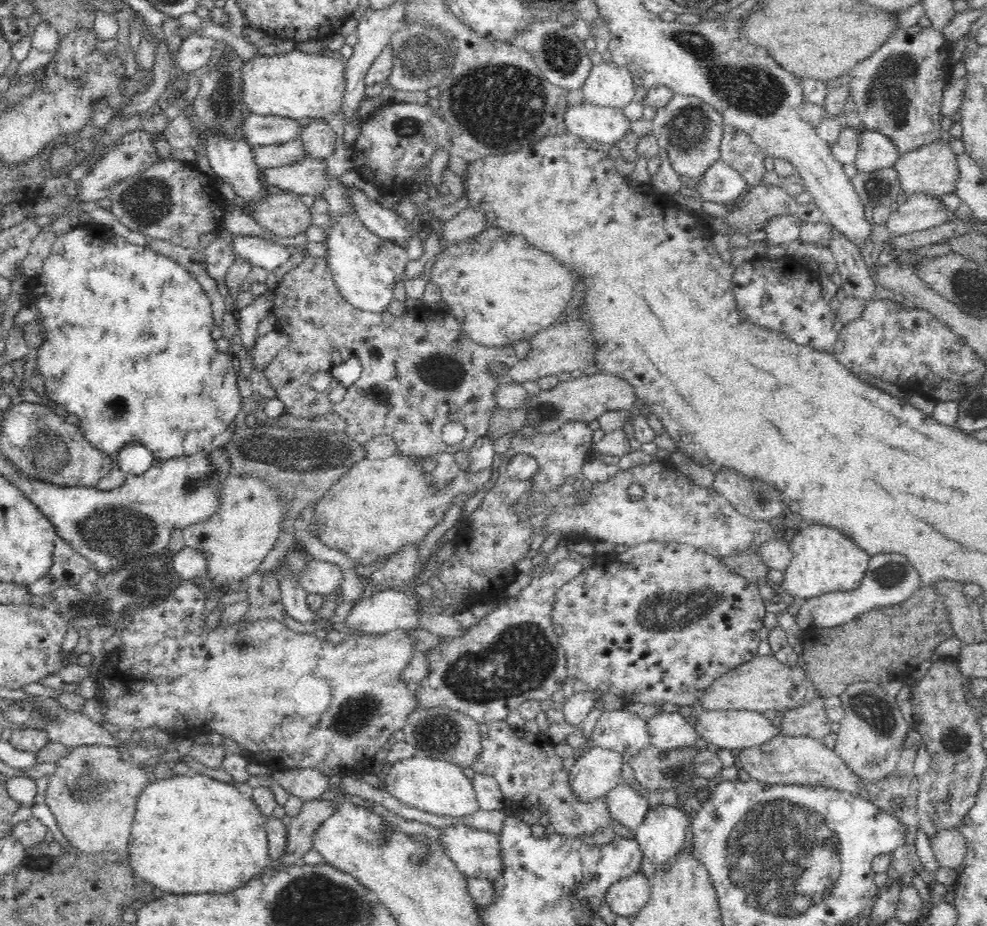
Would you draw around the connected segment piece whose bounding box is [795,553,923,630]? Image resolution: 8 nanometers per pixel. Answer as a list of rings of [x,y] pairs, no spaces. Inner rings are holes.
[[[881,553],[871,558],[868,571],[858,589],[840,593],[827,593],[802,601],[801,610],[795,620],[802,630],[816,627],[836,627],[848,623],[859,614],[870,610],[905,602],[922,586],[917,569],[906,556],[896,553]]]

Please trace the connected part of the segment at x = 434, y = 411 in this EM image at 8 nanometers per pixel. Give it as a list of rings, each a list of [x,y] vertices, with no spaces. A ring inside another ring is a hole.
[[[312,255],[306,256],[305,259],[296,265],[293,269],[288,271],[282,279],[279,281],[277,287],[273,290],[275,294],[274,306],[272,307],[272,312],[276,315],[277,318],[277,331],[281,331],[289,336],[289,341],[285,347],[282,347],[276,354],[276,356],[269,362],[268,366],[265,368],[265,377],[269,380],[269,383],[274,387],[276,391],[277,398],[282,400],[285,404],[285,410],[288,414],[295,416],[296,418],[308,418],[308,419],[317,419],[324,414],[328,414],[332,410],[334,403],[328,399],[330,396],[330,391],[334,390],[338,386],[339,382],[336,379],[332,379],[328,388],[323,392],[316,392],[310,387],[310,376],[316,374],[316,372],[329,372],[332,373],[332,368],[336,368],[332,359],[332,352],[338,350],[341,355],[342,362],[348,362],[348,358],[352,356],[358,356],[360,364],[362,364],[362,373],[360,378],[349,386],[346,390],[345,395],[342,400],[342,416],[347,423],[345,432],[352,439],[355,440],[358,444],[366,444],[372,437],[378,435],[388,435],[396,441],[398,452],[404,457],[414,457],[417,459],[423,460],[427,457],[436,457],[438,454],[454,454],[458,451],[468,451],[472,448],[472,445],[478,438],[486,436],[489,432],[489,426],[491,425],[492,415],[494,410],[500,407],[495,399],[494,393],[498,388],[500,380],[496,379],[496,375],[493,375],[489,372],[489,367],[493,362],[504,362],[506,367],[512,367],[516,365],[519,361],[518,356],[512,346],[500,346],[500,347],[487,347],[477,342],[474,342],[463,330],[462,323],[459,322],[459,319],[456,318],[450,312],[442,312],[436,310],[433,306],[430,305],[420,305],[416,306],[415,309],[407,310],[406,313],[400,314],[398,317],[390,314],[388,311],[383,313],[371,313],[358,309],[352,306],[338,290],[336,283],[334,282],[331,270],[329,269],[329,263],[327,258],[324,257],[313,257]],[[448,422],[462,422],[463,427],[465,428],[465,438],[464,440],[457,445],[448,445],[442,439],[442,428],[448,424]]]

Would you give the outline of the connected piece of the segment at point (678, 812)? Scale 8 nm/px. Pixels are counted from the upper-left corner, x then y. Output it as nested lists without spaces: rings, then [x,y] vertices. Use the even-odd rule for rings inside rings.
[[[682,805],[651,807],[644,822],[634,830],[643,856],[654,866],[673,861],[686,841],[690,821]]]

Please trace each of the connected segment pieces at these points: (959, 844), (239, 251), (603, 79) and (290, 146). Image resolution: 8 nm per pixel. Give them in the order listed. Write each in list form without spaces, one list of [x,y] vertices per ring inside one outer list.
[[[959,827],[940,830],[930,836],[930,841],[938,866],[956,869],[963,863],[967,847]]]
[[[235,236],[233,243],[237,256],[245,258],[253,266],[261,266],[268,271],[286,264],[292,251],[286,245],[258,236]]]
[[[601,62],[594,65],[591,72],[582,88],[587,103],[623,110],[636,98],[638,88],[627,68],[614,62]]]
[[[301,140],[272,146],[252,146],[256,163],[261,169],[278,169],[300,164],[308,158]]]

